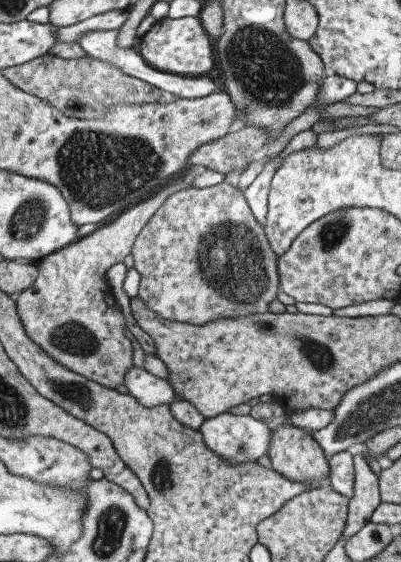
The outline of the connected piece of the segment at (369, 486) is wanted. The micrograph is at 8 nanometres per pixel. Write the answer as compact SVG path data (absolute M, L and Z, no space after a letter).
M361 454L352 456L354 482L352 496L348 501L345 527L341 533L343 538L349 538L362 529L380 502L378 477L367 466L365 458Z

